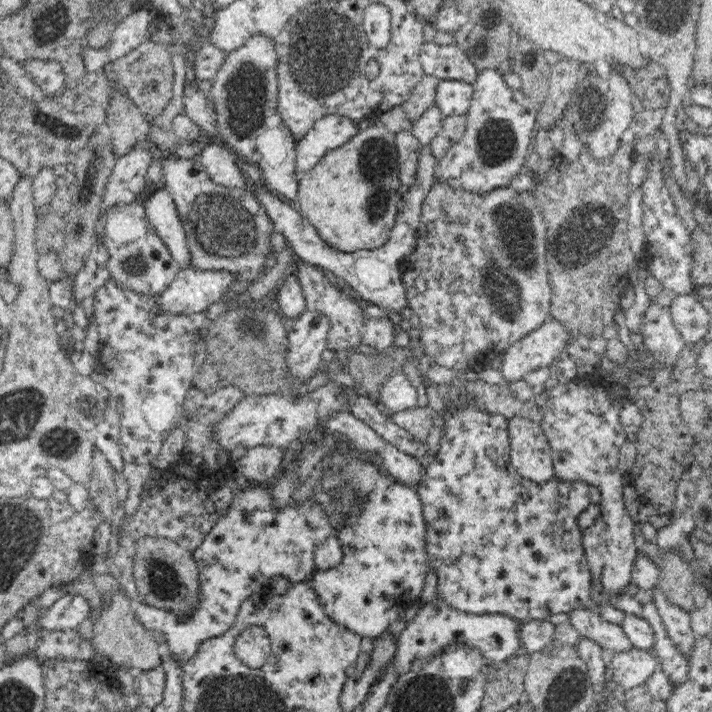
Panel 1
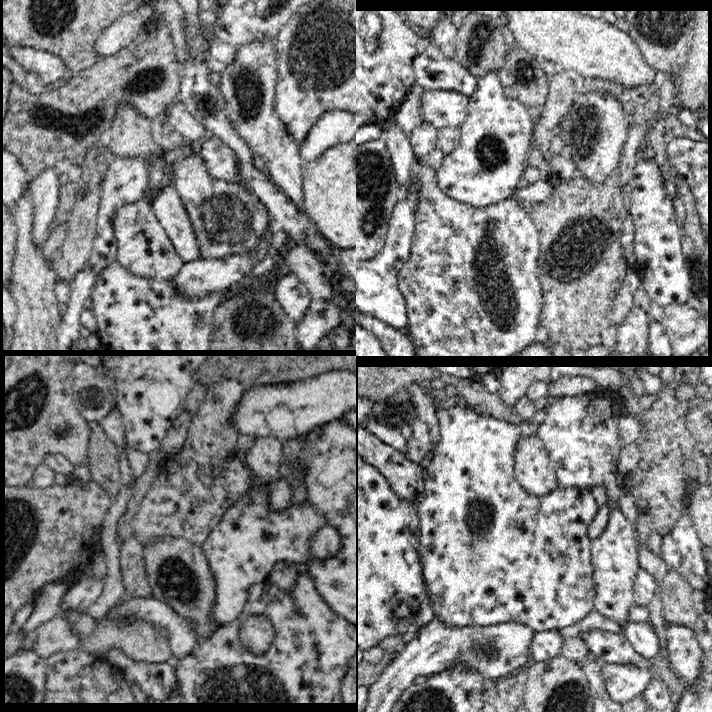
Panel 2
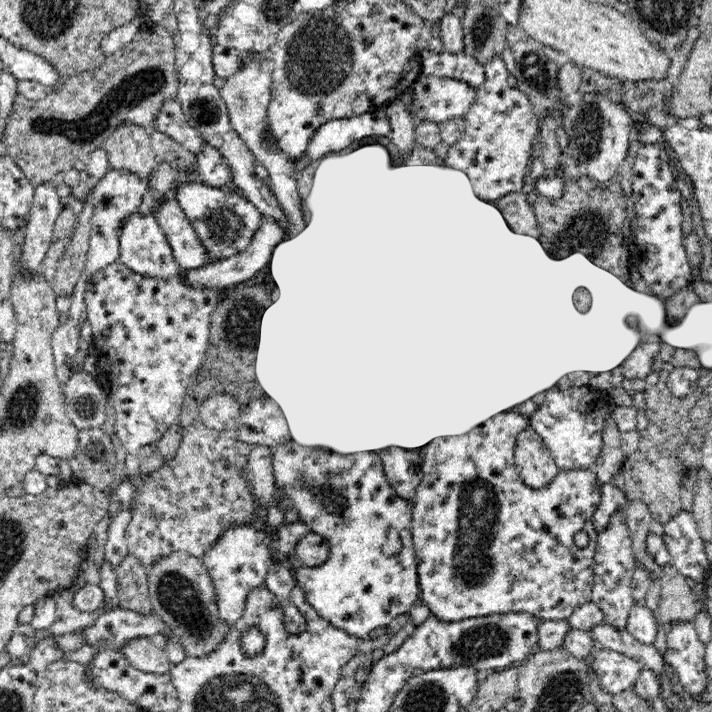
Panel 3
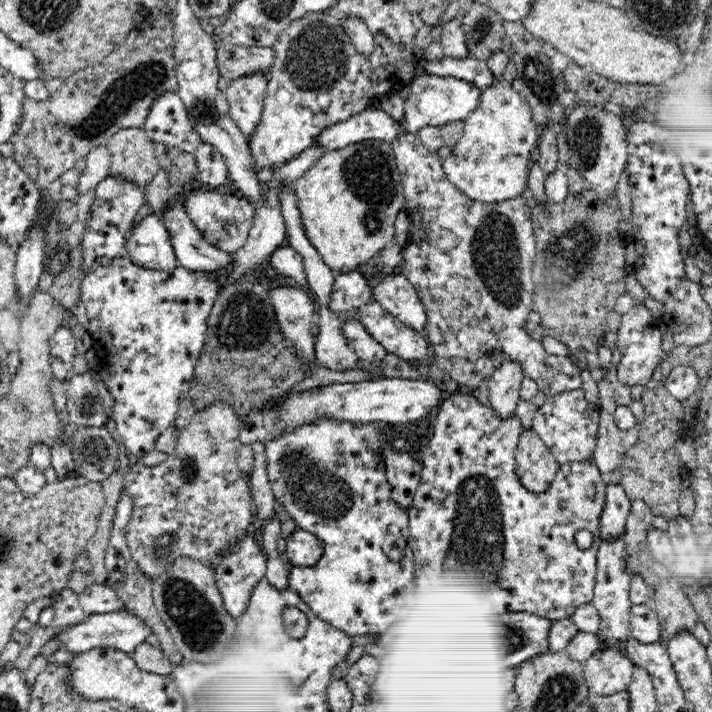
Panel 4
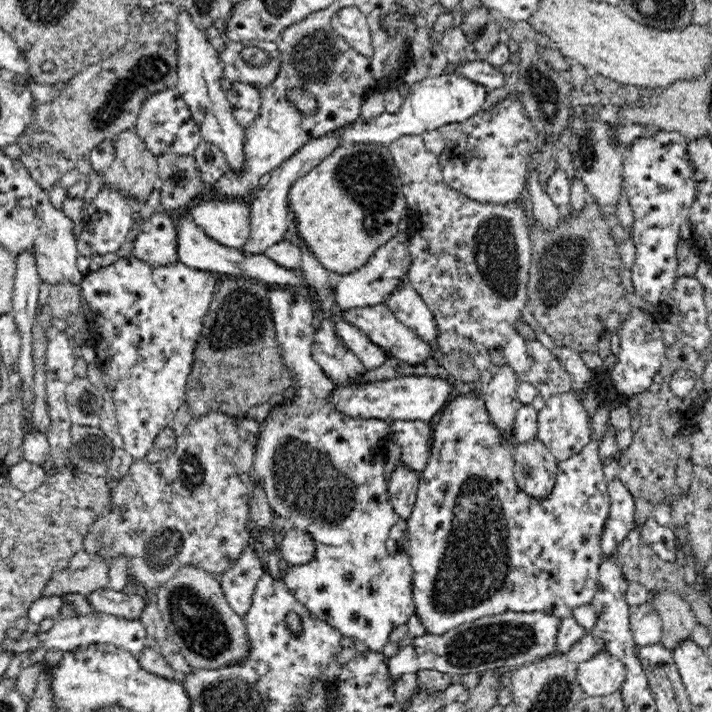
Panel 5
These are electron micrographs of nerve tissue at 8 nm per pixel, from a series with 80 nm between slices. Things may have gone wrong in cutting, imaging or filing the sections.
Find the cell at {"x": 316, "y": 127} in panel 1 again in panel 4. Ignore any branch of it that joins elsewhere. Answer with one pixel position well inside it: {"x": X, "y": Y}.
{"x": 376, "y": 125}

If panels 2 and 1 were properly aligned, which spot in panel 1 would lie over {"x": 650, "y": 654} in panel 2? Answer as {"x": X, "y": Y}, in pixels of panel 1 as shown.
{"x": 648, "y": 643}

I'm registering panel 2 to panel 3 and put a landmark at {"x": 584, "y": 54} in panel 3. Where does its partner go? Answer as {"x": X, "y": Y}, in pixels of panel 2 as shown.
{"x": 579, "y": 64}

